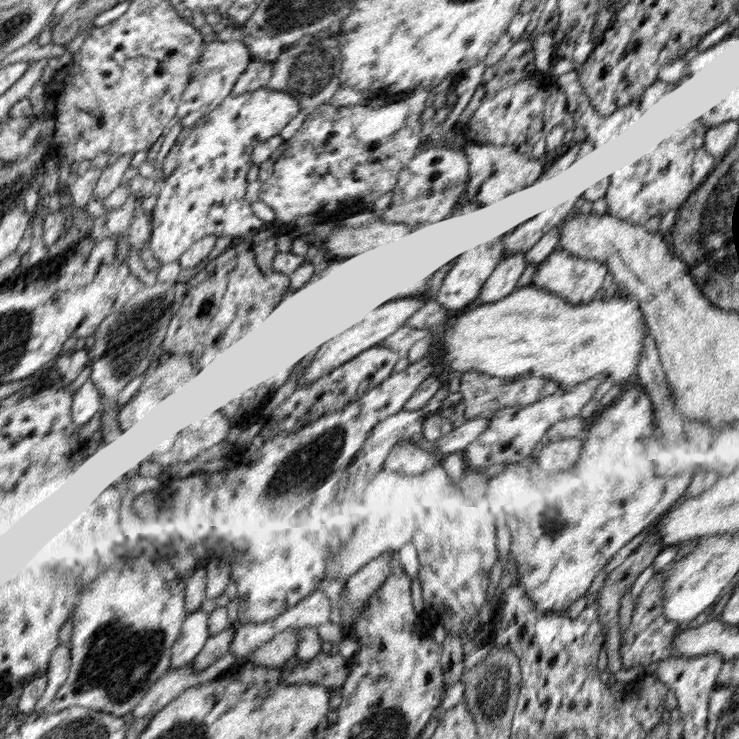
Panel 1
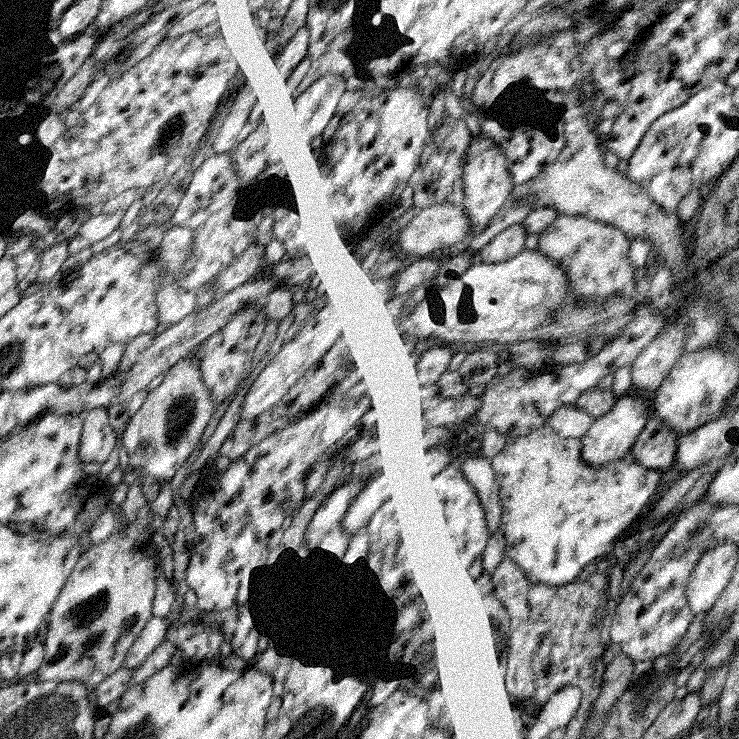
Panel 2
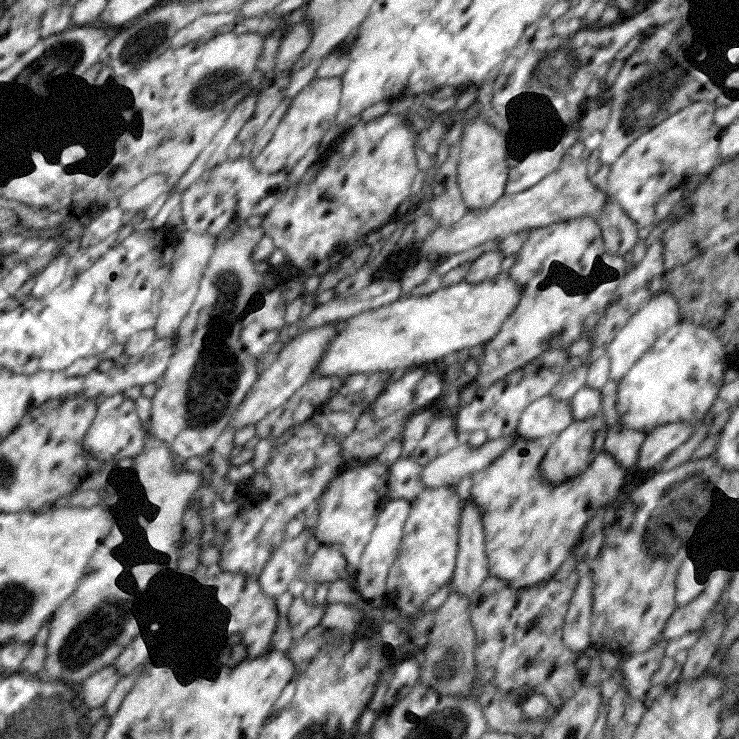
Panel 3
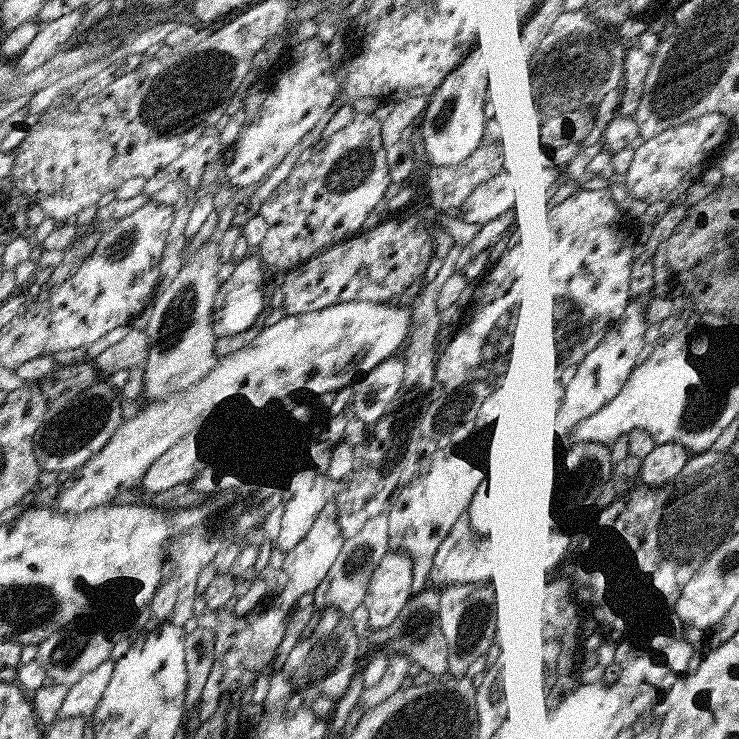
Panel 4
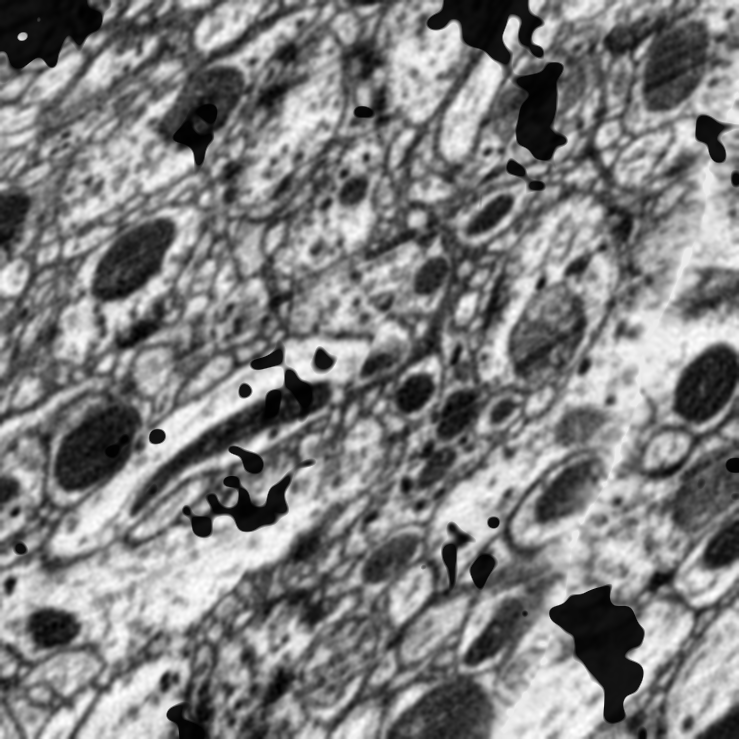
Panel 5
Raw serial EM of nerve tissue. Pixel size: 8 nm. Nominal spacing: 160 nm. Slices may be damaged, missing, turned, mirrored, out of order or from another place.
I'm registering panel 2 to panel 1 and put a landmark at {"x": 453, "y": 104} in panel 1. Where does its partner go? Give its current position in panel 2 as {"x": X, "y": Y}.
{"x": 463, "y": 73}

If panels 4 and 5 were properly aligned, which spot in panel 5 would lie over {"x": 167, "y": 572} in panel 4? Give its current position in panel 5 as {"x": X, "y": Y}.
{"x": 172, "y": 593}

